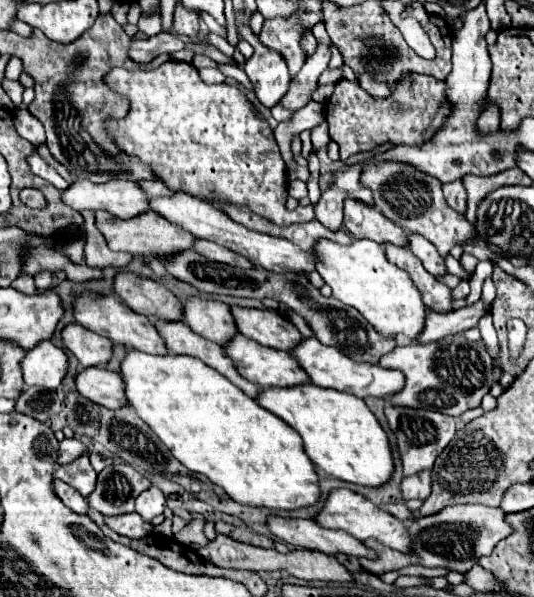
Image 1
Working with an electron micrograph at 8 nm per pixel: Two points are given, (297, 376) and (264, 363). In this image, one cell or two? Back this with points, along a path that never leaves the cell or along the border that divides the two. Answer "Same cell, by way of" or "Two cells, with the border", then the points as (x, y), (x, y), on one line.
Same cell, by way of (280, 370)

